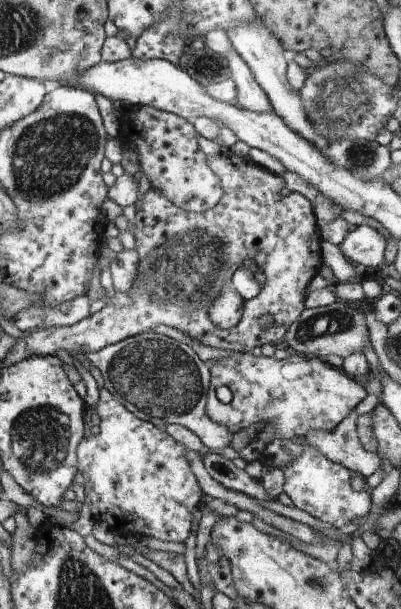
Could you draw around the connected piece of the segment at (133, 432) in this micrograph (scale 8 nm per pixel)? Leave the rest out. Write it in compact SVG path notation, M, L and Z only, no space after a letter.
M99 389L100 397L97 401L96 413L100 416L100 433L90 434L90 436L84 436L80 443L77 445L77 469L82 469L84 471L77 476L82 478L82 483L85 489L86 499L91 503L91 512L93 513L92 521L104 522L108 525L108 529L112 530L112 533L120 535L120 537L133 537L136 540L144 541L149 537L152 537L152 541L178 541L182 543L189 536L189 534L195 529L194 511L201 508L201 504L205 501L205 496L201 490L200 484L197 482L196 476L192 473L190 464L187 458L184 457L185 449L179 444L170 434L167 432L162 432L157 428L157 423L144 421L142 417L136 417L131 414L130 411L124 407L121 401L116 401L112 394L106 389Z

